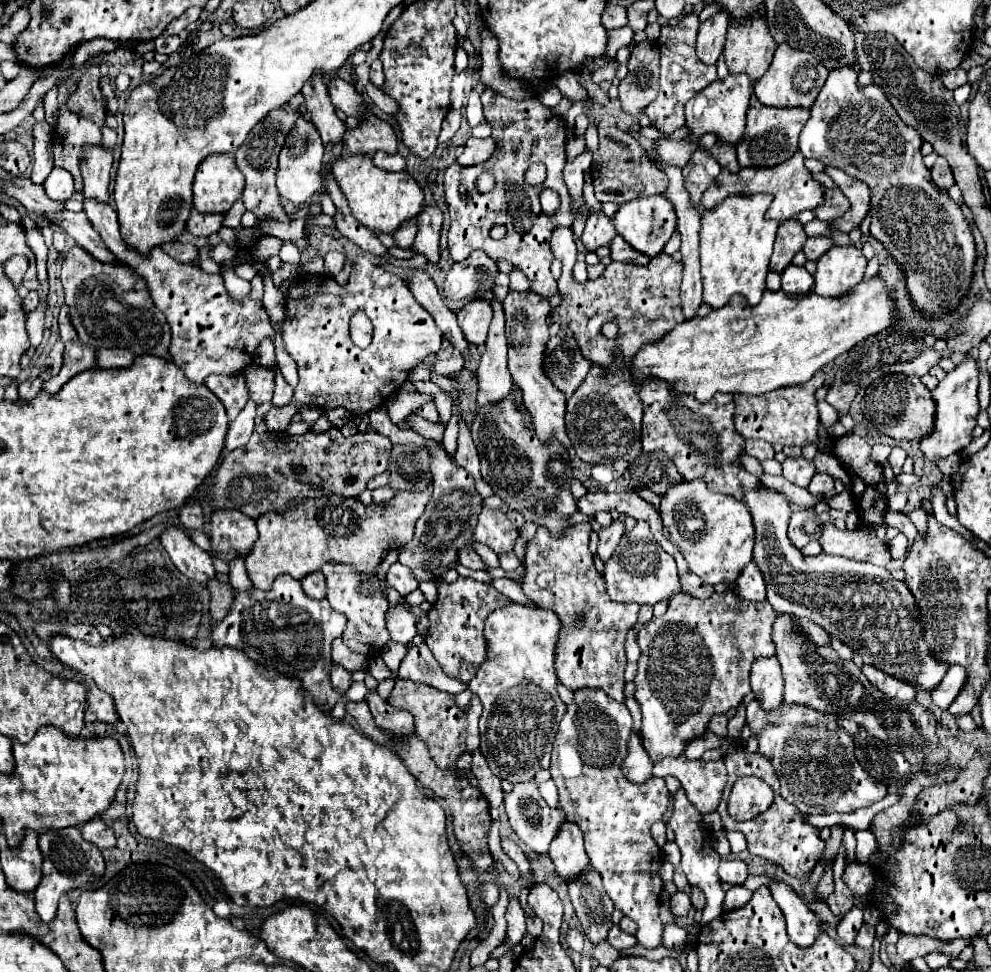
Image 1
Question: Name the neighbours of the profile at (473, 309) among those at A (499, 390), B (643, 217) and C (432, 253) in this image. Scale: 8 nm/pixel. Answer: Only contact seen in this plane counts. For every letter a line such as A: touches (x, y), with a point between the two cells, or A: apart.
A: touches (490, 321)
B: apart
C: apart

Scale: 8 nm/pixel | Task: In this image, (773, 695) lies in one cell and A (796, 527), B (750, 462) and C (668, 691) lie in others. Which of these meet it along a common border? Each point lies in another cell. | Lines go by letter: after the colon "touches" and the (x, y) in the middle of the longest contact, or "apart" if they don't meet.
A: apart
B: apart
C: touches (751, 667)

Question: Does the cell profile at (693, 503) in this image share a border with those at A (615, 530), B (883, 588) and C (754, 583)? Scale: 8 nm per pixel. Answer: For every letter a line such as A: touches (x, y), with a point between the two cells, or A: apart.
A: apart
B: touches (752, 526)
C: touches (741, 571)

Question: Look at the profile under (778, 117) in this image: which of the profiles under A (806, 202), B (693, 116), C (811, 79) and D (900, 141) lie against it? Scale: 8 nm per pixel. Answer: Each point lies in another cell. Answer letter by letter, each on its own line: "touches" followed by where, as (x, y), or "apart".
A: touches (770, 166)
B: touches (746, 119)
C: touches (778, 107)
D: touches (802, 128)

